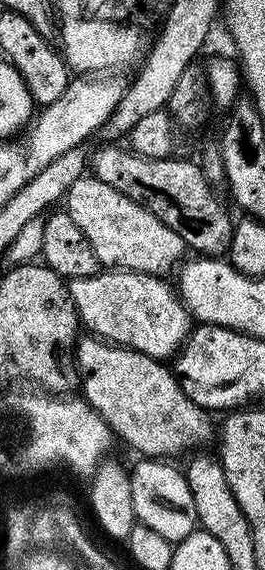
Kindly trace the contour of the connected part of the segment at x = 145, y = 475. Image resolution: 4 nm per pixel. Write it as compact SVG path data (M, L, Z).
M142 457L135 467L129 468L130 484L132 485L132 509L137 522L148 529L156 529L160 537L177 544L184 541L199 526L196 504L186 480L186 472L180 466L173 467L173 462L166 459Z

